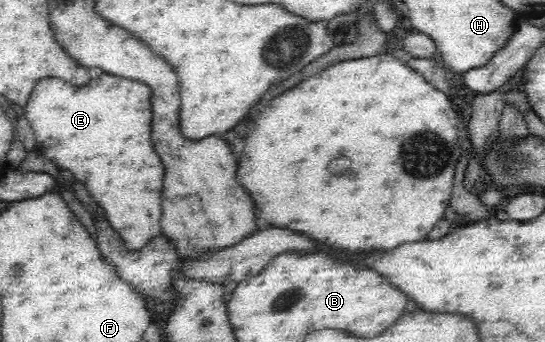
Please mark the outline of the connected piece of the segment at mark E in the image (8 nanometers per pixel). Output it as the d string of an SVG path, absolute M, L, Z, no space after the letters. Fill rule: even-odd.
M105 73L85 87L71 87L63 79L43 79L37 83L25 107L25 117L31 121L35 131L35 147L53 163L69 169L79 181L89 187L89 193L103 207L109 223L117 229L118 237L125 242L125 249L143 251L161 233L161 187L165 169L157 151L153 149L149 135L149 119L153 119L153 111L149 111L151 91L139 83L141 82Z

